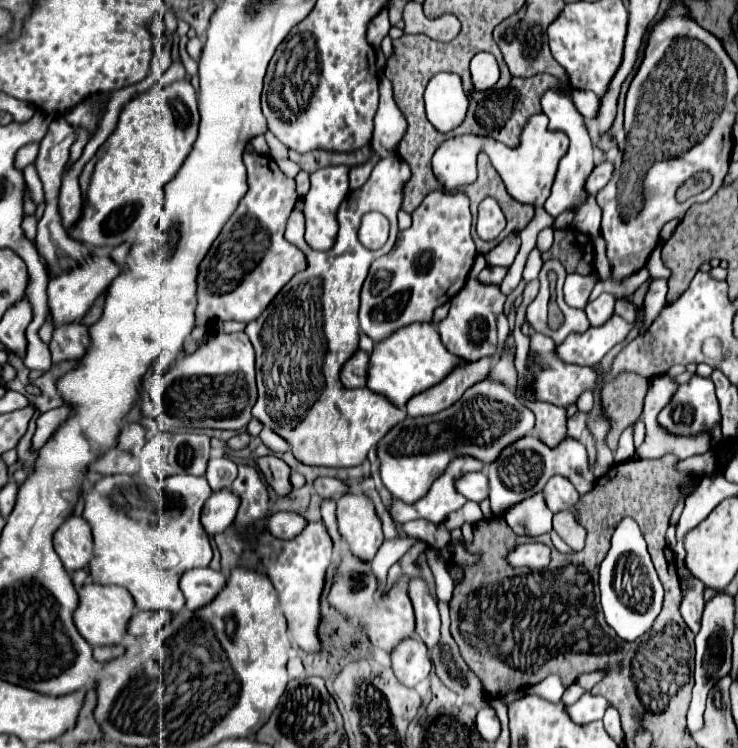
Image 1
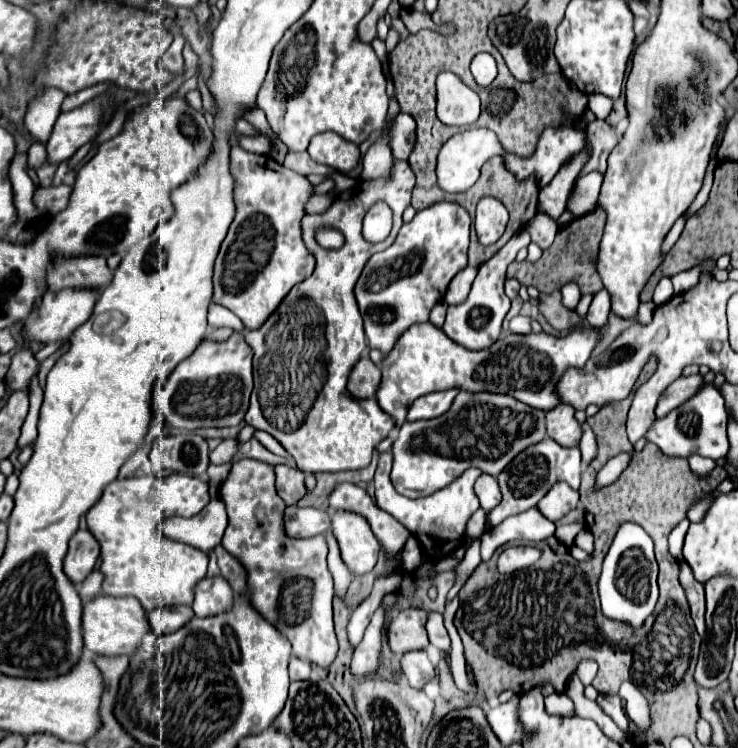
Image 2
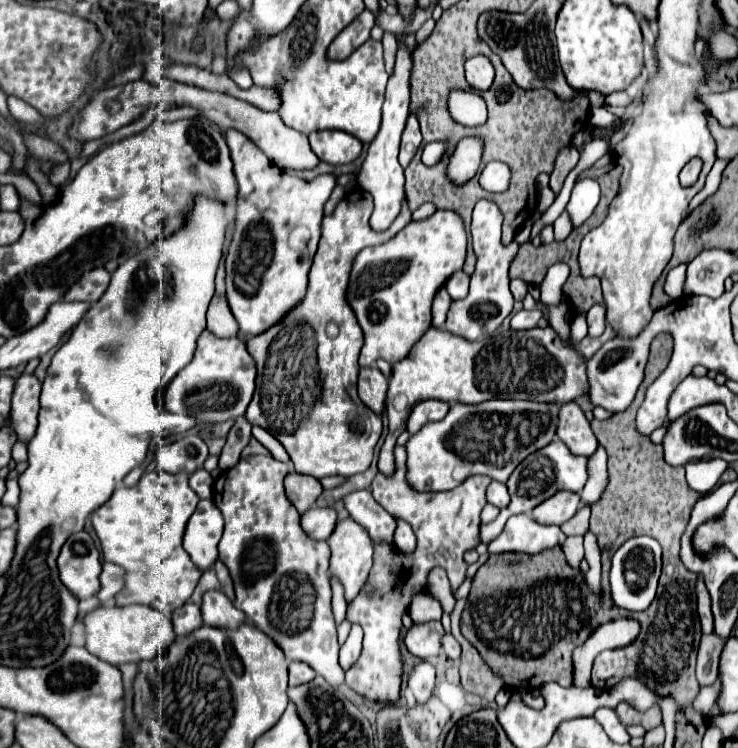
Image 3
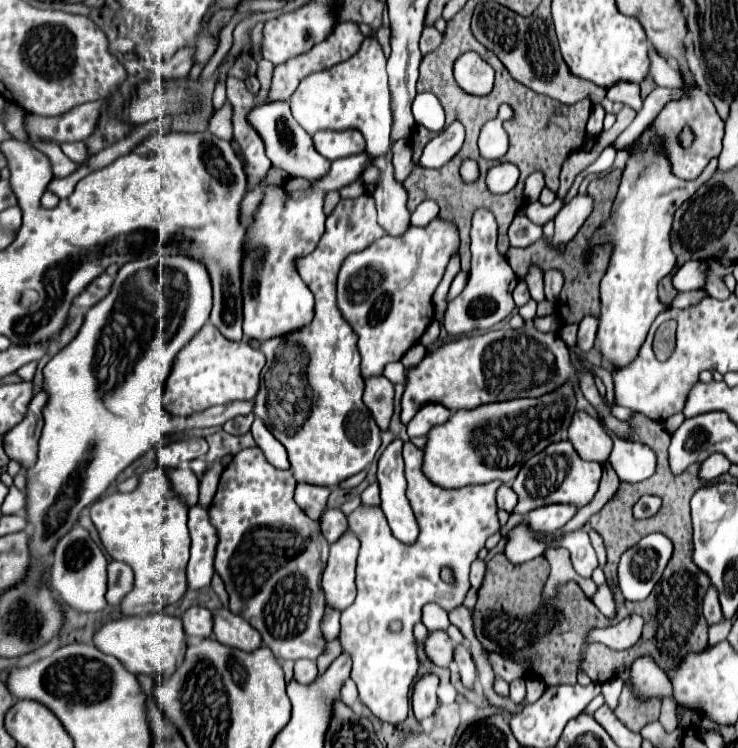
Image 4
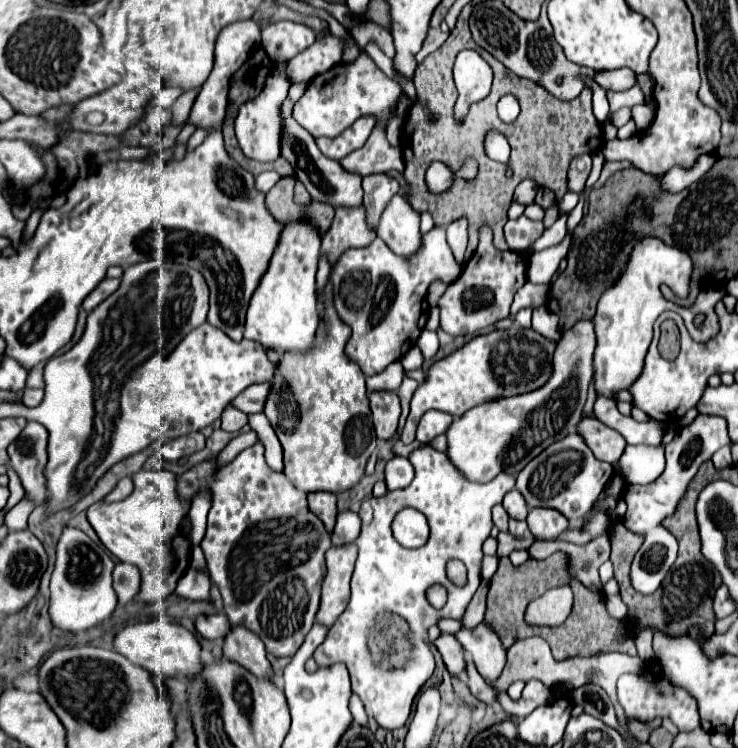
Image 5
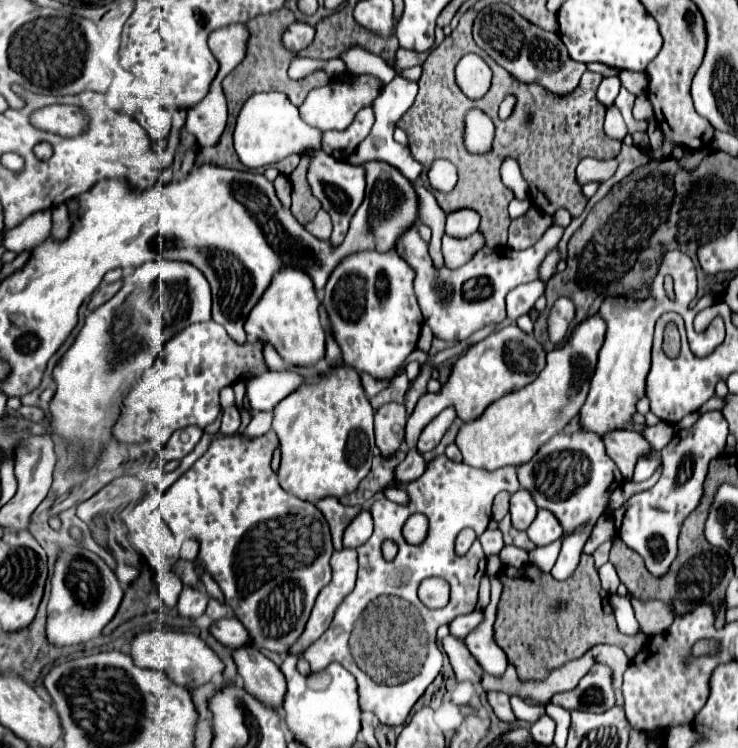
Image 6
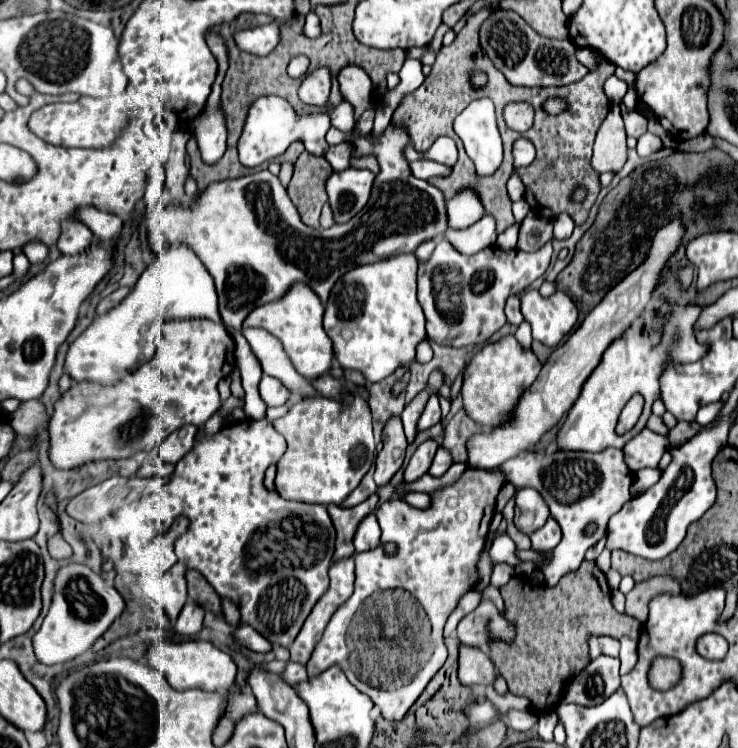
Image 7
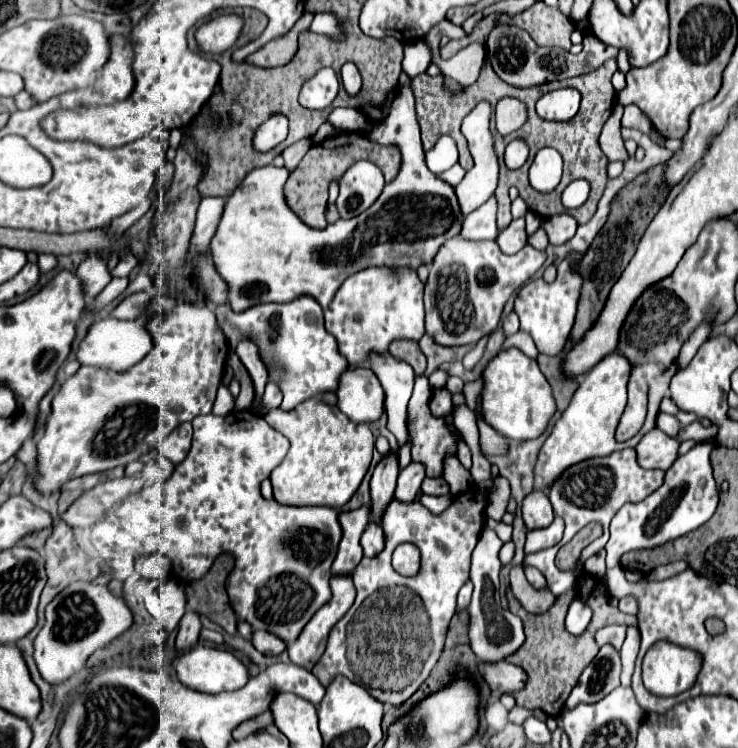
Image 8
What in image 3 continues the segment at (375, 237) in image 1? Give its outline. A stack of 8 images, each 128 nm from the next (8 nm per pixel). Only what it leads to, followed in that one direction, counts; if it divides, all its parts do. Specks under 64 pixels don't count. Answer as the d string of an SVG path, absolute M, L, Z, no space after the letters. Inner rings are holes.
M406 46L398 48L394 74L388 80L386 102L382 106L382 124L376 138L370 142L362 168L358 172L358 184L366 188L374 196L374 212L370 216L370 226L376 232L390 228L394 218L400 212L400 200L404 200L404 168L398 164L398 146L400 136L406 126L406 118L410 114L410 68L412 68L412 50Z

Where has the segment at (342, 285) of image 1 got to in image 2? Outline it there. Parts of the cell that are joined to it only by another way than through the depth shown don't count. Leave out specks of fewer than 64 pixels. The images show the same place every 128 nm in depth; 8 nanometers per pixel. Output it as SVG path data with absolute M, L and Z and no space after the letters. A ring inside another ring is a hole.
M394 160L388 178L358 182L354 188L340 192L324 214L306 214L300 226L302 240L316 258L314 274L298 282L260 328L246 330L244 334L248 346L254 350L254 392L244 420L256 430L272 434L302 472L366 468L378 442L396 428L394 418L382 412L376 400L362 402L352 398L346 382L350 370L367 349L354 284L370 256L394 242L404 224L402 212L410 204L412 188L414 174L408 162ZM380 200L392 208L394 228L384 242L370 244L362 238L362 218ZM320 226L338 228L346 238L344 246L338 250L320 248L314 240L314 232ZM344 342L348 342L346 348Z

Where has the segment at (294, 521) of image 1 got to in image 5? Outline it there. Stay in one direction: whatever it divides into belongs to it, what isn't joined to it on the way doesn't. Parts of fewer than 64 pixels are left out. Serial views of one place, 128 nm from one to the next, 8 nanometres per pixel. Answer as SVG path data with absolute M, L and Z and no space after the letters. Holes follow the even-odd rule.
M350 510L338 512L334 530L330 534L332 536L332 544L340 546L340 544L354 542L358 534L360 534L360 518L354 512L350 512Z

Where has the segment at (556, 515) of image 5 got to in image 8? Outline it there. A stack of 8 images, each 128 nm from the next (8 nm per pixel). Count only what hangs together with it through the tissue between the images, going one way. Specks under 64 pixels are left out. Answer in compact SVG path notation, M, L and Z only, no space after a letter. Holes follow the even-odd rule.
M558 516L554 518L554 522L548 528L530 530L528 538L526 538L526 548L524 548L526 554L544 550L544 548L552 548L554 544L558 544L562 540L562 532L564 532L564 520L560 520Z

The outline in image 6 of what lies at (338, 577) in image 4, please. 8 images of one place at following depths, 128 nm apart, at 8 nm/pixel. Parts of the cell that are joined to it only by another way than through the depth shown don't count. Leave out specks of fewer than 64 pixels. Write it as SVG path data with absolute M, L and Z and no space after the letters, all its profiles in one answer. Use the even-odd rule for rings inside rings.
M344 548L332 554L332 580L328 586L324 586L324 590L320 592L320 596L316 598L312 616L306 624L304 636L296 642L296 648L292 648L292 652L296 652L298 656L314 642L322 636L322 632L328 630L336 608L342 604L342 600L354 590L354 582L356 582L356 570L358 570L358 560L356 560L356 550L352 548Z

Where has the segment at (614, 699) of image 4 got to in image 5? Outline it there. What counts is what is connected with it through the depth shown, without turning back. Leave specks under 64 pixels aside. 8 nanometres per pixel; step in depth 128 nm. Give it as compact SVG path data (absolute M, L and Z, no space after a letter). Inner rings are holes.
M654 664L650 668L650 672L656 676L654 682L648 682L640 674L636 674L636 676L628 674L628 676L620 676L618 678L618 682L616 682L616 696L618 696L618 704L624 708L626 716L642 720L642 722L648 722L654 716L660 716L660 718L668 716L678 726L680 732L690 732L690 730L698 728L700 720L698 720L696 700L692 700L692 696L688 696L688 692L684 692L682 688L676 688L674 684L670 684L662 676L662 668L658 664Z

